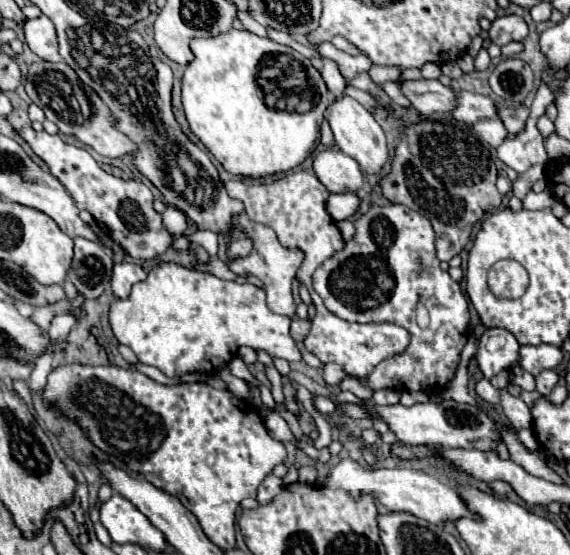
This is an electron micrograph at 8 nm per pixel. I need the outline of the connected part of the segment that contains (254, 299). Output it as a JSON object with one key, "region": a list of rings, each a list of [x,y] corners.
{"region":[[[162,263],[148,273],[148,279],[136,283],[126,301],[114,299],[110,305],[110,325],[116,339],[130,347],[140,363],[160,369],[168,377],[180,377],[184,373],[216,373],[224,367],[238,351],[238,347],[248,345],[252,349],[268,351],[272,357],[286,361],[300,361],[302,355],[298,345],[290,337],[290,319],[276,315],[266,307],[266,293],[250,283],[224,281],[210,273],[196,269],[184,269],[176,263]]]}

